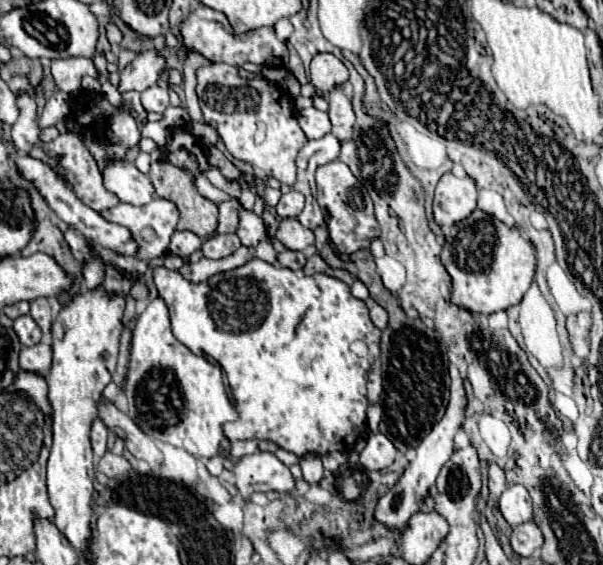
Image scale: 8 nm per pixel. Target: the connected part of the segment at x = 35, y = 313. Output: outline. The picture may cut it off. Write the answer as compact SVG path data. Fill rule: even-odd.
M38 297L38 299L30 301L30 315L40 325L42 333L44 333L44 341L48 341L50 325L52 325L52 313L50 313L48 299L46 297Z

